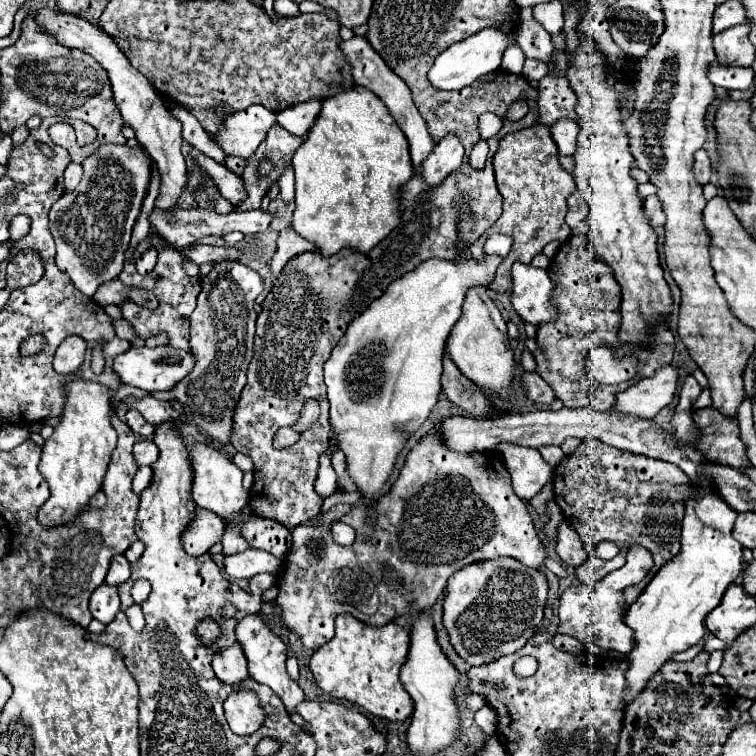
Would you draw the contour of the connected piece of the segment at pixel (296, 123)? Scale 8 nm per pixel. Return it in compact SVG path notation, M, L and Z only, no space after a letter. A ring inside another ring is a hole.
M316 99L300 103L300 105L292 105L278 113L278 125L282 125L292 135L304 137L308 133L308 129L312 127L318 111L320 111L320 101L316 101Z

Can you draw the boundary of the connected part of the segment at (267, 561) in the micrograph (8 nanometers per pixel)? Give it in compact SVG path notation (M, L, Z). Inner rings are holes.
M248 549L238 555L228 555L224 559L226 573L234 579L250 579L260 573L272 573L280 575L282 571L282 559L276 559L276 555L260 549Z

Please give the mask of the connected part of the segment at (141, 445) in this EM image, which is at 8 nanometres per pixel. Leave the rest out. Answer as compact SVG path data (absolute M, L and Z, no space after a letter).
M138 439L134 443L132 455L138 465L152 465L158 459L158 447L154 445L152 439Z

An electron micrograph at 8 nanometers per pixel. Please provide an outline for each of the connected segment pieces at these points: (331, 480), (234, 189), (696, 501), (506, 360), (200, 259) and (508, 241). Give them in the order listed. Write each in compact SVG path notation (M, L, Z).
M330 439L330 449L320 457L320 469L318 469L318 479L316 479L316 493L322 499L328 499L330 495L336 493L336 475L330 465L330 455L334 449L334 439Z
M190 147L190 157L194 159L194 163L196 163L196 167L198 167L200 171L204 171L208 177L212 177L212 181L216 183L220 195L226 197L232 205L240 203L240 201L246 197L242 179L236 177L234 171L230 171L228 167L224 167L224 165L218 163L218 161L214 161L212 157L200 153L196 147Z
M700 475L698 483L692 485L694 497L688 497L684 503L684 519L682 519L682 533L680 533L680 553L674 555L668 563L664 563L658 571L658 575L652 577L648 587L642 591L642 595L630 605L628 613L624 615L624 623L634 629L636 647L628 655L630 669L626 673L628 679L628 691L624 701L630 703L638 691L646 687L646 681L662 667L664 661L672 659L672 653L686 651L692 645L696 645L704 635L704 619L706 615L720 603L726 587L740 575L742 571L742 545L736 543L732 537L732 523L736 521L736 511L716 495L716 487L712 487L712 479L706 475Z
M470 287L466 291L466 299L462 305L462 317L456 321L446 341L446 351L450 353L452 361L480 389L490 389L500 399L510 399L514 393L512 387L516 375L516 361L512 349L508 347L508 329L498 307L488 297L484 287Z
M196 243L194 247L186 247L180 253L196 265L220 263L220 261L226 261L226 259L238 259L240 257L240 251L234 249L234 247L212 247L212 245L200 245L200 243Z
M492 235L484 245L486 254L497 254L505 258L511 250L512 238L504 237L504 235Z

